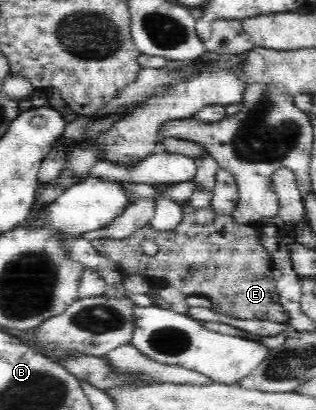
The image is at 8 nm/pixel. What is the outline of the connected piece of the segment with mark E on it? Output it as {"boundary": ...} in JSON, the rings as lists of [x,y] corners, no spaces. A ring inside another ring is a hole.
{"boundary":[[[190,199],[177,203],[181,207],[181,222],[171,230],[160,231],[152,227],[152,220],[147,220],[141,228],[125,237],[101,236],[91,240],[97,255],[102,260],[113,264],[121,276],[141,276],[150,289],[177,288],[191,298],[204,298],[212,305],[213,311],[235,318],[272,320],[277,323],[291,322],[289,310],[281,305],[281,296],[277,293],[276,262],[271,249],[264,244],[265,225],[259,223],[239,223],[231,213],[217,212],[215,208],[195,208]],[[143,240],[153,240],[158,246],[155,256],[145,254],[141,248]]]}

